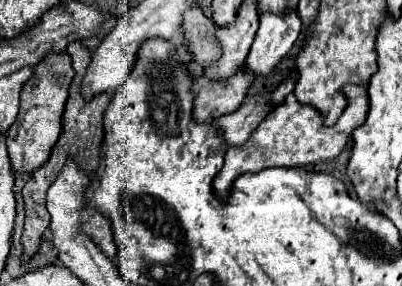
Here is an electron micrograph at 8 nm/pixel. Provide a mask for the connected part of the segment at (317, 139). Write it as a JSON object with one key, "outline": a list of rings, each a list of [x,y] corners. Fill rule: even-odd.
{"outline":[[[367,84],[347,86],[343,88],[343,94],[347,98],[347,106],[333,126],[323,126],[323,114],[317,108],[303,104],[293,94],[289,94],[283,104],[265,116],[265,120],[249,136],[249,142],[243,146],[227,146],[225,164],[213,180],[215,192],[219,192],[219,196],[227,196],[233,180],[245,172],[259,172],[269,166],[307,166],[319,160],[337,158],[351,138],[351,132],[365,122],[369,112]]]}

